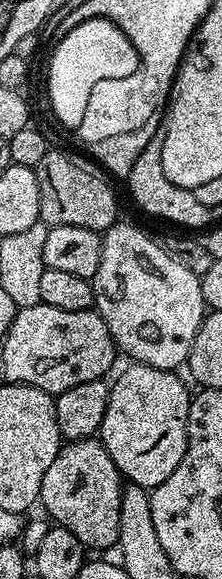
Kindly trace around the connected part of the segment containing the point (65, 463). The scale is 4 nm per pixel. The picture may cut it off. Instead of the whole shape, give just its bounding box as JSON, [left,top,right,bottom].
[39,440,122,550]

